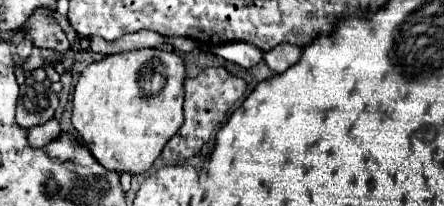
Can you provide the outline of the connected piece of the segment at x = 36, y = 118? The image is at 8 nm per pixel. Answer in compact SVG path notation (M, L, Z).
M44 82L22 84L20 100L16 108L16 122L22 128L32 128L48 122L58 108L58 94L52 92Z

